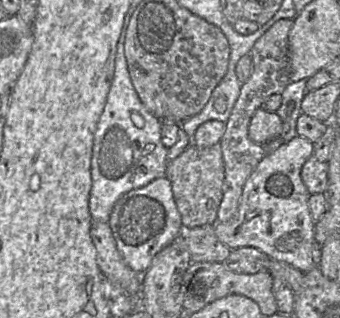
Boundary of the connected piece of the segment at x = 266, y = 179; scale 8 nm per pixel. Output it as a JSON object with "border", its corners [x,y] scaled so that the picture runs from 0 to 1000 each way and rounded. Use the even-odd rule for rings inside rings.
{"border":[[[876,425],[826,456],[803,481],[779,487],[721,572],[694,679],[674,698],[632,701],[632,736],[641,752],[679,786],[706,777],[756,780],[797,818],[844,827],[891,858],[932,836],[935,780],[924,752],[926,698],[906,645],[912,607],[885,563],[888,522],[921,481],[924,453]]]}

